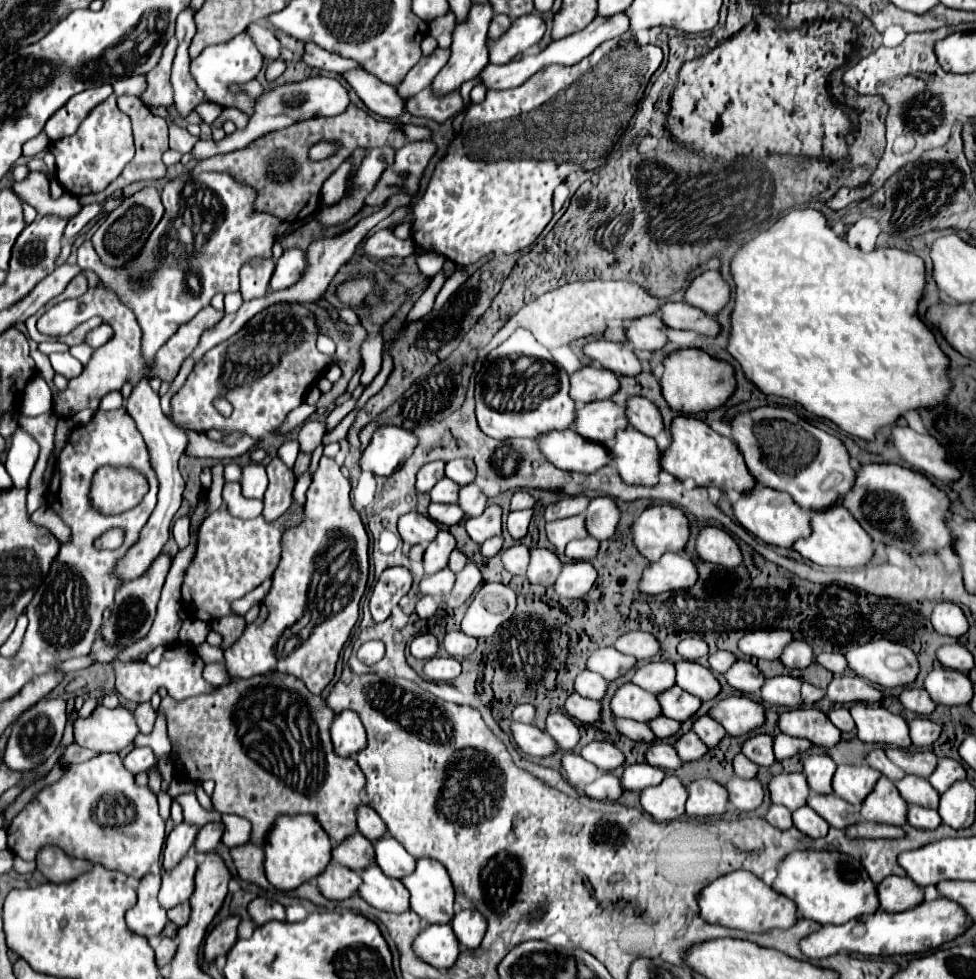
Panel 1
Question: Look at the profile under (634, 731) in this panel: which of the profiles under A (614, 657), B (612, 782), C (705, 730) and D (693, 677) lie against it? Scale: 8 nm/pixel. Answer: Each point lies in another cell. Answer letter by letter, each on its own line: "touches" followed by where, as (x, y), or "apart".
A: apart
B: apart
C: apart
D: apart

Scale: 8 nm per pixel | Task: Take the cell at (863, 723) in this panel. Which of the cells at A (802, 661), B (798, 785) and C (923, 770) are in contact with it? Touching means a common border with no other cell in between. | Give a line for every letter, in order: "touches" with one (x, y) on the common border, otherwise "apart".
A: apart
B: apart
C: touches (896, 746)

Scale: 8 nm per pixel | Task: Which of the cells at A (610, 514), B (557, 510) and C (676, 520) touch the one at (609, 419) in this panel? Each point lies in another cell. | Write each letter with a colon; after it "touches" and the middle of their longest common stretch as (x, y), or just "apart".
A: apart
B: apart
C: apart

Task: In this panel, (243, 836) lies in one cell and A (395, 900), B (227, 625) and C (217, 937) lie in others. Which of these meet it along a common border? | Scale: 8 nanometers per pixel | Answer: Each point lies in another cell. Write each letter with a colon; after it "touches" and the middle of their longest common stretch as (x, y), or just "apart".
A: apart
B: apart
C: apart

